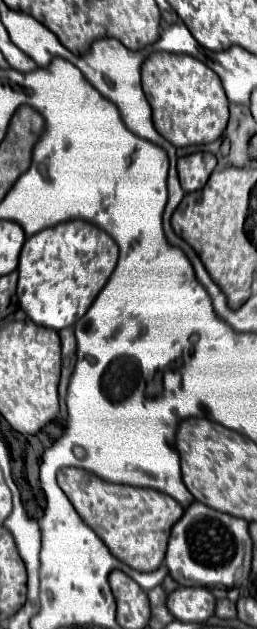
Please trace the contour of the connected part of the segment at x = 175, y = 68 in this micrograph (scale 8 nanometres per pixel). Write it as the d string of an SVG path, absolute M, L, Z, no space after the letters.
M152 52L142 64L142 90L152 106L156 130L174 146L208 144L222 136L228 122L228 98L220 78L188 54Z

